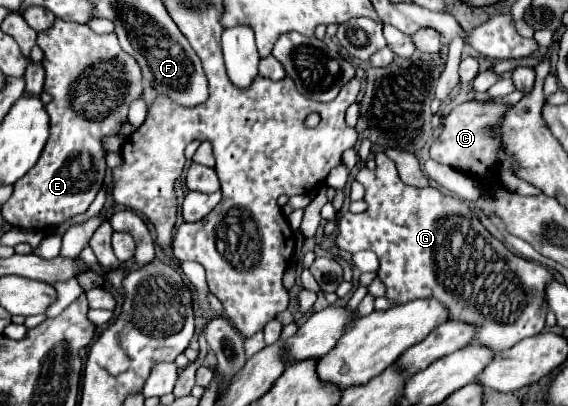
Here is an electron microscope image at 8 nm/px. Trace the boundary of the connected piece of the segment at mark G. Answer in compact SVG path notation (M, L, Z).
M378 152L374 160L376 170L362 168L356 174L356 180L364 184L364 202L368 208L362 214L342 216L336 236L338 248L350 254L358 250L372 250L380 260L380 280L386 284L386 296L392 302L402 304L416 298L434 296L450 310L452 320L478 326L476 340L494 350L512 348L516 342L532 334L540 334L544 328L544 292L540 284L546 284L552 274L542 264L512 254L480 224L468 204L456 198L446 198L434 186L406 186L398 176L396 164L386 158L384 152Z

